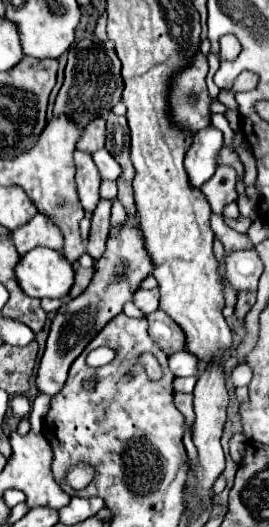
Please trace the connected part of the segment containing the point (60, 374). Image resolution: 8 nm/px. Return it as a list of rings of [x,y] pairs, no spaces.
[[[126,222],[122,228],[112,228],[110,240],[106,244],[104,256],[96,262],[96,276],[92,278],[90,286],[74,300],[64,304],[56,318],[52,320],[50,336],[46,342],[46,352],[40,360],[36,372],[36,388],[42,394],[56,396],[68,376],[72,362],[80,356],[80,352],[88,346],[88,342],[114,318],[122,312],[124,304],[132,300],[132,294],[140,288],[140,282],[152,272],[150,256],[144,248],[144,238],[140,228],[134,228]]]

